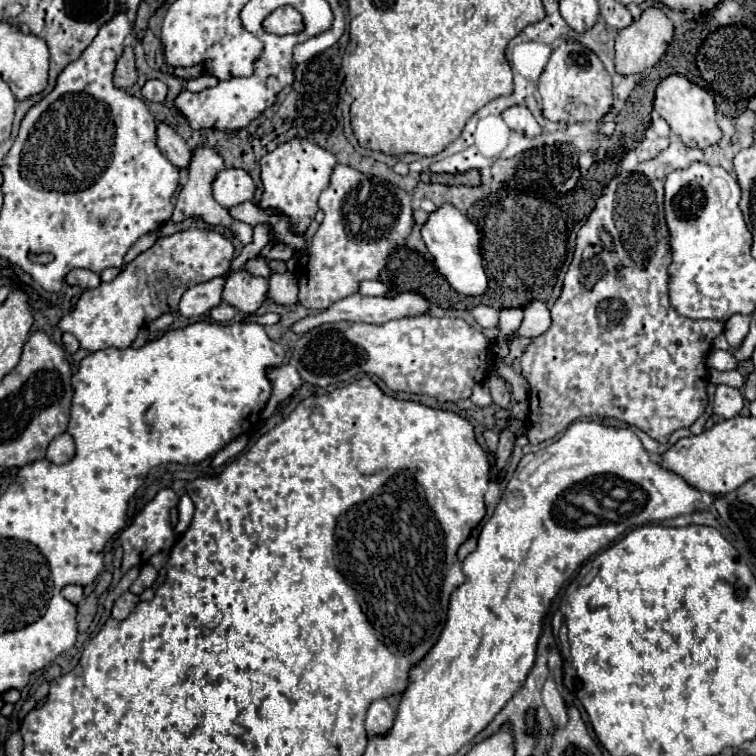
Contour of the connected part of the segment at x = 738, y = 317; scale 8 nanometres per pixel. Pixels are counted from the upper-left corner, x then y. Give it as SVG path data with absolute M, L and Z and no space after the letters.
M734 314L726 326L724 326L724 334L728 338L728 344L732 348L738 348L742 344L742 340L746 338L750 328L750 316L742 316L742 314Z

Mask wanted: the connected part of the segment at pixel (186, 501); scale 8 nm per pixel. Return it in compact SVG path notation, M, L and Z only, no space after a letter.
M184 494L184 496L180 498L178 512L180 512L180 520L178 520L176 532L178 532L178 534L182 534L182 532L188 528L190 520L192 520L192 512L194 512L194 504L192 504L192 500L190 500L190 496L188 496L188 494Z

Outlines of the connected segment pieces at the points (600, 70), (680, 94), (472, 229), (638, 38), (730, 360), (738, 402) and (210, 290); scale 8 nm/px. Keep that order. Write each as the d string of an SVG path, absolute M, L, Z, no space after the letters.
M564 40L558 48L552 50L552 56L540 76L540 96L542 112L552 122L596 122L610 112L614 104L612 78L606 72L604 64L594 52L588 52L578 40Z
M672 74L660 82L660 86L656 88L654 110L670 124L672 132L690 148L692 144L696 144L700 150L706 150L706 148L718 146L722 138L722 130L716 124L716 106L712 96L704 92L700 86L686 80L684 76Z
M442 204L434 214L428 216L428 222L422 226L422 238L434 256L434 264L438 272L448 280L448 284L466 296L484 294L488 288L488 278L482 266L480 254L480 232L478 228L452 204Z
M648 8L646 12L642 12L642 16L636 22L632 22L632 26L618 32L616 58L614 58L616 72L620 76L638 76L638 74L652 70L660 62L668 44L672 42L672 36L674 36L674 26L666 18L666 14L658 8Z
M712 350L708 360L706 360L706 364L708 364L708 368L716 368L720 372L734 370L738 366L738 362L732 356L732 352L726 352L726 350Z
M716 386L716 394L714 394L714 412L722 418L734 418L740 414L744 406L744 396L738 388L732 386Z
M214 278L210 282L204 284L196 284L190 286L184 294L182 300L178 304L178 314L184 318L200 318L204 316L210 308L218 306L222 300L222 292L220 292L220 280Z

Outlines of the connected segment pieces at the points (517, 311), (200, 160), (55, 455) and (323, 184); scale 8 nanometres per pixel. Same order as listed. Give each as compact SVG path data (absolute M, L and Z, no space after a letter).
M504 308L499 313L499 338L507 340L522 323L522 308Z
M198 148L194 150L190 168L188 168L188 180L182 186L180 194L178 194L178 202L174 210L180 210L184 218L202 218L206 224L218 224L224 226L228 230L232 230L236 236L240 236L238 240L242 244L250 244L252 242L252 226L240 220L234 220L226 208L222 208L220 204L216 204L216 200L212 198L212 180L216 178L216 174L224 170L224 160L212 150L212 148Z
M66 432L50 442L46 458L54 464L64 464L64 462L70 462L74 458L74 454L76 454L76 444L74 444L72 436Z
M296 138L286 144L280 144L274 152L266 154L260 160L260 166L262 166L260 176L262 176L262 184L264 184L260 206L278 208L280 212L290 216L292 226L296 224L296 228L300 232L304 232L306 226L310 226L310 222L314 220L314 216L318 212L320 192L324 188L328 188L328 184L330 184L330 174L332 174L332 168L336 166L336 156L330 154L328 150L320 148L318 144L312 144L304 138Z

